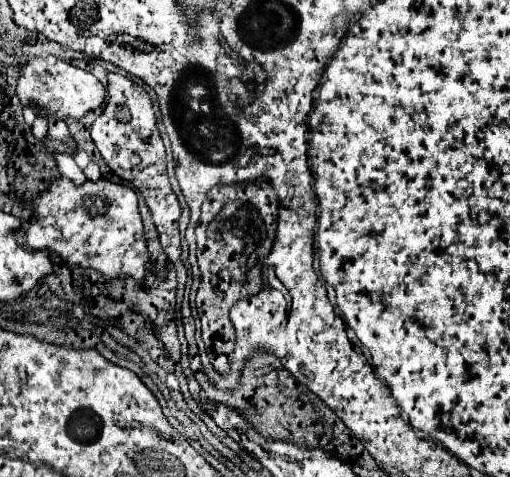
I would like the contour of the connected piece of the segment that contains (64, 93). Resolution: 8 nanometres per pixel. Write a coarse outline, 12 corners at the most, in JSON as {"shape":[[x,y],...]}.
{"shape":[[56,56],[32,58],[16,86],[44,118],[82,118],[100,80]]}

